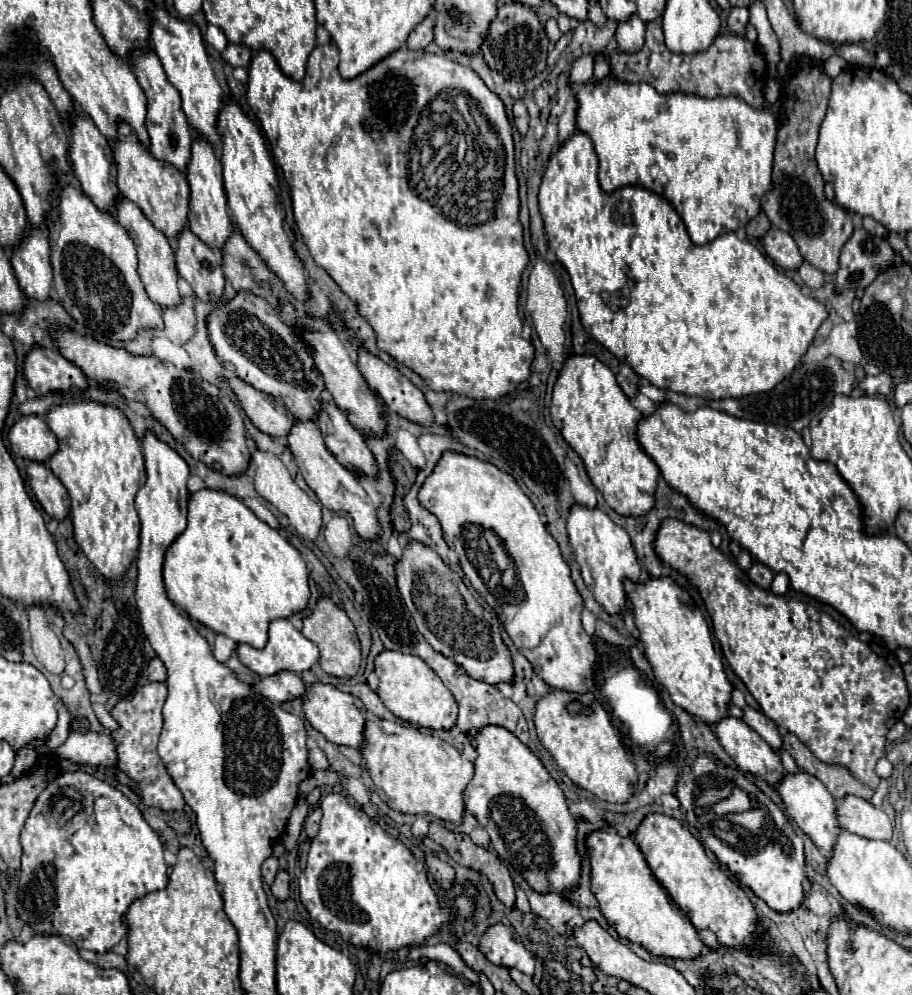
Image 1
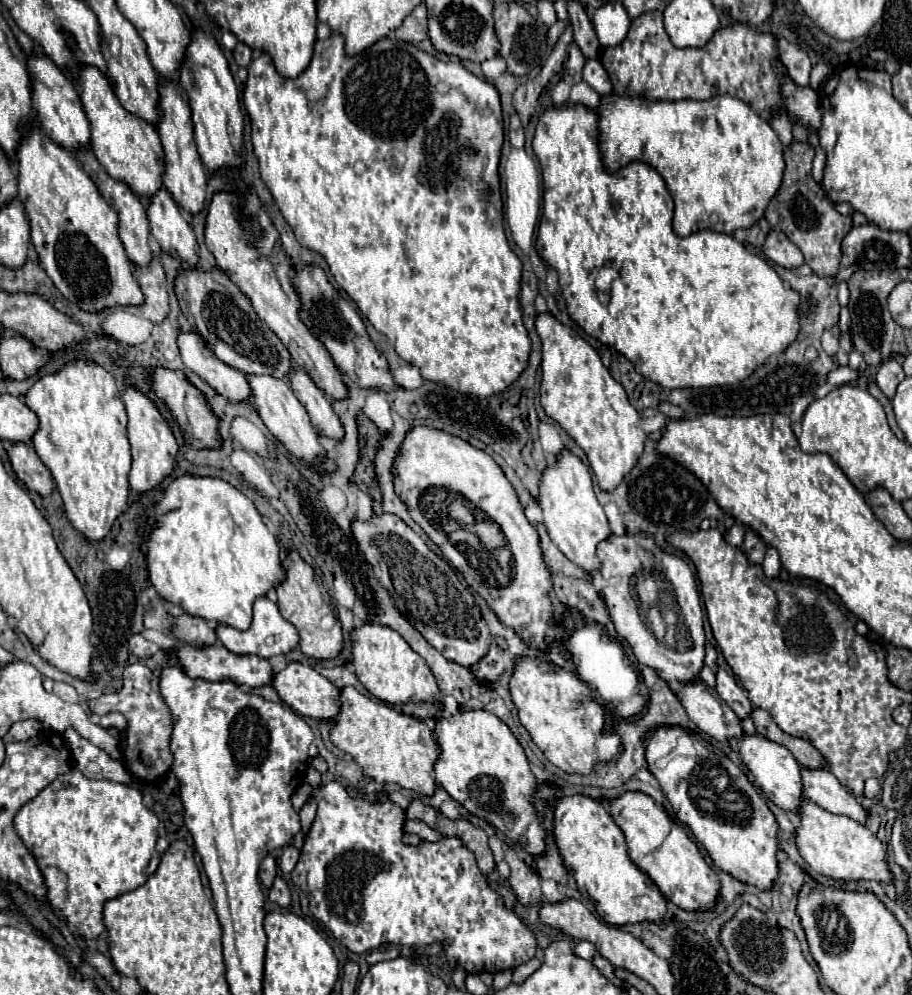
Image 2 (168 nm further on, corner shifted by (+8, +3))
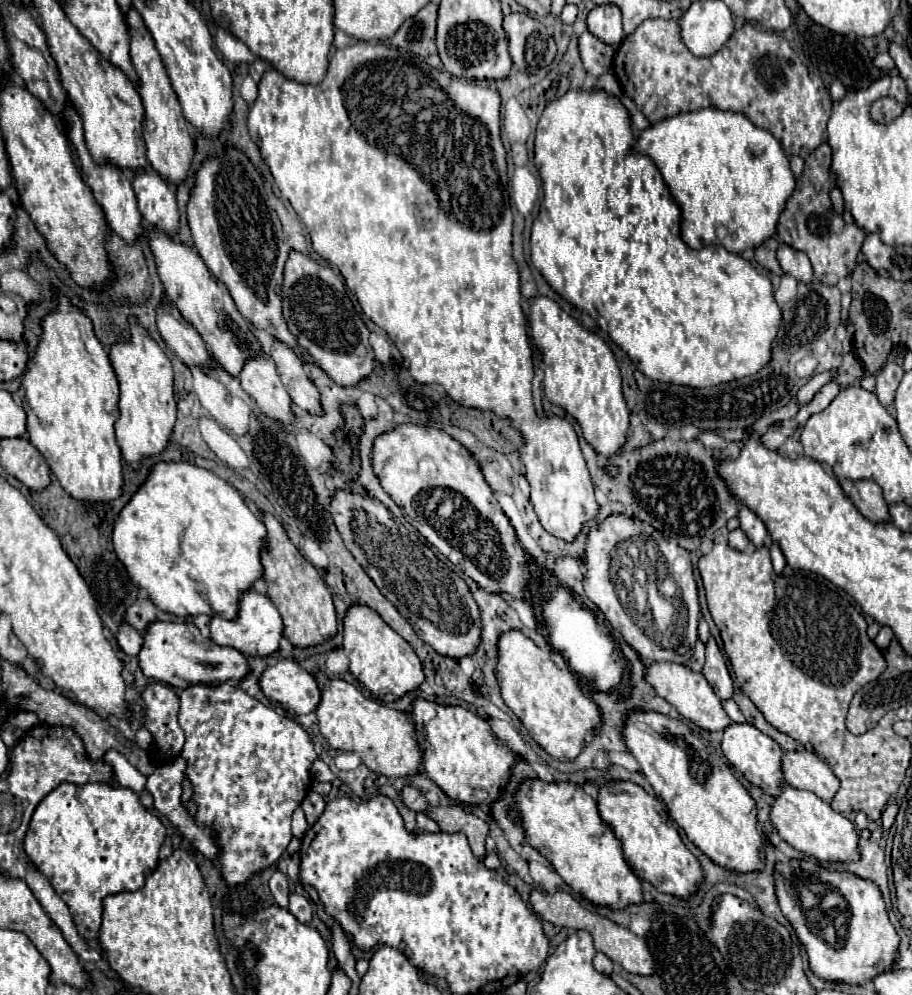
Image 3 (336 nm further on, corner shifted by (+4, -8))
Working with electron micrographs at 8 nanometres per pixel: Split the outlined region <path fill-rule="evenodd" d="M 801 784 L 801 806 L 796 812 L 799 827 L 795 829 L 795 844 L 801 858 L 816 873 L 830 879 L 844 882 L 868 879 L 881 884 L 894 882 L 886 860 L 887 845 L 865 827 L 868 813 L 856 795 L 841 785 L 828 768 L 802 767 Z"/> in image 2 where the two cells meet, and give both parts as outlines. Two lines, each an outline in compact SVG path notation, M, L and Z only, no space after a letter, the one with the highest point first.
M802 767L801 784L803 784L802 796L808 797L822 809L837 815L846 815L853 821L865 825L868 813L865 812L856 795L841 785L828 768Z
M805 796L801 798L801 806L796 815L799 818L799 827L795 829L797 850L816 873L844 882L861 879L874 880L881 884L894 882L886 860L887 845L877 839L865 825L846 815L826 811Z

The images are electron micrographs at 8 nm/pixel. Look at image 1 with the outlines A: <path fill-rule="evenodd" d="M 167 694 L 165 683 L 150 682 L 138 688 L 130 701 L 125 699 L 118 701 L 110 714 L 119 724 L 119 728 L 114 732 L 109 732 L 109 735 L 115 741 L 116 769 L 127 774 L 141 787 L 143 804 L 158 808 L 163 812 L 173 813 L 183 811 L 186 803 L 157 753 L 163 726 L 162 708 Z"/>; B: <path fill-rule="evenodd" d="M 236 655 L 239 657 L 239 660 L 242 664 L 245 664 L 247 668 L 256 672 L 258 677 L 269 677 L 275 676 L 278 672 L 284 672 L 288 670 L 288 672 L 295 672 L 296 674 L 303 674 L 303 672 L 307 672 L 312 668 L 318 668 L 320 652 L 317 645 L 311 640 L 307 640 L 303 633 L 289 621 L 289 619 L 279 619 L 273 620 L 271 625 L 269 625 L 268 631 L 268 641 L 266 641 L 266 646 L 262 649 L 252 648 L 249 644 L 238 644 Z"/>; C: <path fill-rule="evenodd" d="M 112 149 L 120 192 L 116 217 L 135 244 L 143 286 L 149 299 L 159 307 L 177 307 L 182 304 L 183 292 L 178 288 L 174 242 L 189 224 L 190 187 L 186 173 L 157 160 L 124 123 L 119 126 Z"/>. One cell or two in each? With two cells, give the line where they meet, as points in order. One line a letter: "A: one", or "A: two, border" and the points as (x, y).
A: one
B: one
C: two, border (120, 197), (129, 199), (173, 242)

